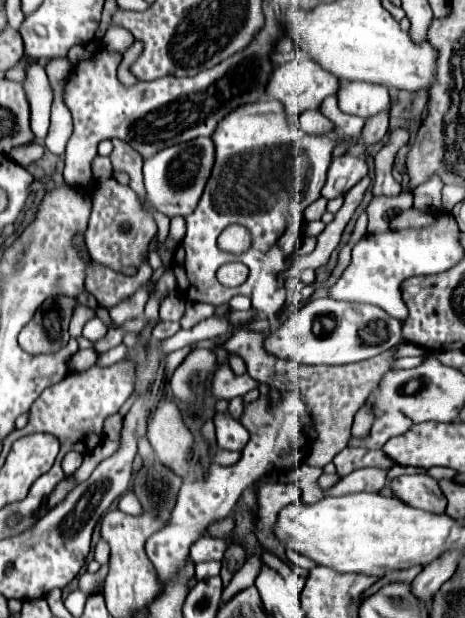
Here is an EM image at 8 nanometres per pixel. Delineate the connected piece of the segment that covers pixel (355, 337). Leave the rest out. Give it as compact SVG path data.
M319 298L311 300L297 312L289 316L289 320L273 330L267 340L265 340L265 350L273 354L275 358L283 360L293 360L297 364L349 364L349 362L359 362L373 358L377 354L387 352L389 348L397 346L403 342L401 336L401 322L393 316L389 316L385 310L373 306L373 304L357 304L357 302L337 302L333 298Z

